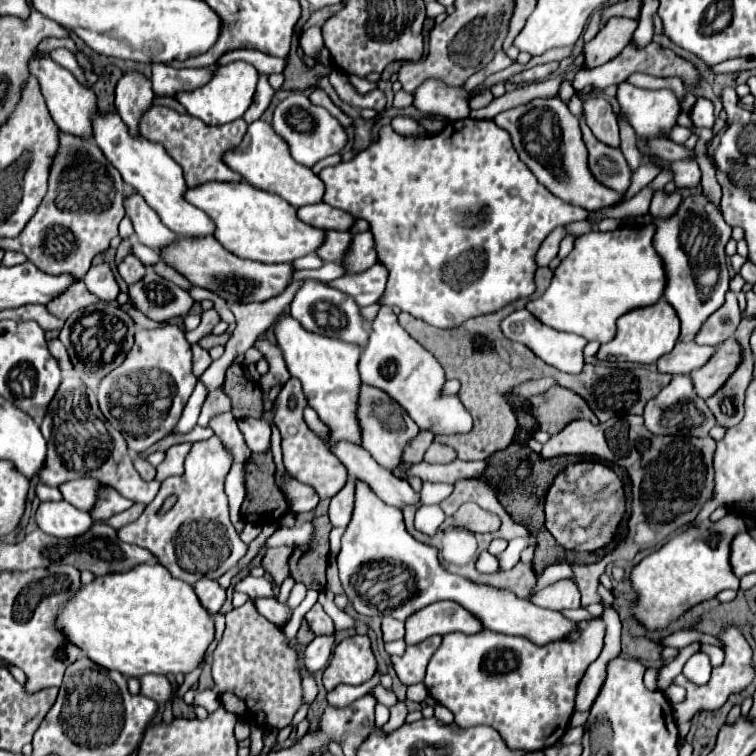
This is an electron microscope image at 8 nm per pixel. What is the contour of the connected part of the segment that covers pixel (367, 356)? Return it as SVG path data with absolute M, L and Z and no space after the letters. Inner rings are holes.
M388 306L381 307L372 322L370 338L368 338L366 348L362 350L358 370L360 370L360 378L366 384L388 392L398 404L402 404L402 408L410 414L410 418L422 428L418 432L418 436L412 442L408 442L408 446L404 448L404 456L402 456L404 464L392 471L396 477L404 478L405 466L418 464L422 460L428 444L432 444L432 438L434 438L434 442L452 446L458 454L458 434L468 432L472 428L472 418L456 396L440 398L440 388L444 384L442 366L438 364L438 360L424 346L420 346L414 338L410 338L400 328L398 316L392 308ZM428 430L432 430L434 434L448 434L448 436L432 436Z

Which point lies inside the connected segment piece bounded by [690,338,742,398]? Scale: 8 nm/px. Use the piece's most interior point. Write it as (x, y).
(711, 376)

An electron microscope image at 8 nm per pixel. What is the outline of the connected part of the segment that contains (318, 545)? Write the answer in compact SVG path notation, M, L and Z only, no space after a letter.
M328 516L316 518L314 536L308 544L294 548L290 556L290 574L296 582L302 582L306 588L322 592L326 588L326 558L330 552L328 534L332 524Z

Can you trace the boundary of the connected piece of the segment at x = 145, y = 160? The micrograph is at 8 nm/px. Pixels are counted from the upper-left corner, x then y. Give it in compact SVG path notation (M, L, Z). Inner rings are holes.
M98 112L92 118L92 138L108 158L108 162L122 174L124 182L132 186L152 210L160 216L160 220L176 234L176 236L186 236L186 238L200 238L200 236L210 236L214 232L212 220L196 206L188 204L184 200L184 192L188 190L182 168L168 156L164 146L158 142L148 142L144 136L132 136L128 132L128 126L124 126L122 118L116 112L102 114Z

